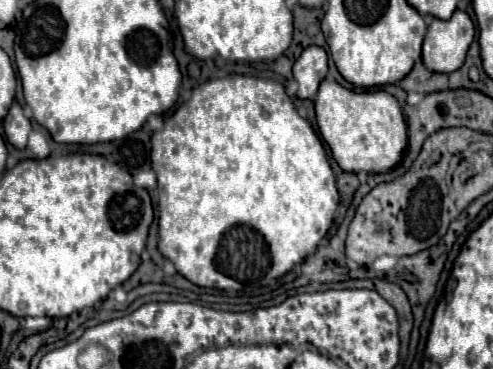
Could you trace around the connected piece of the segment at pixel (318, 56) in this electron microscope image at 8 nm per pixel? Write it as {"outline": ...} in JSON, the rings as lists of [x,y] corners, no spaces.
{"outline":[[[308,46],[294,64],[294,80],[298,82],[298,98],[314,98],[320,80],[328,74],[328,56],[320,46]]]}

